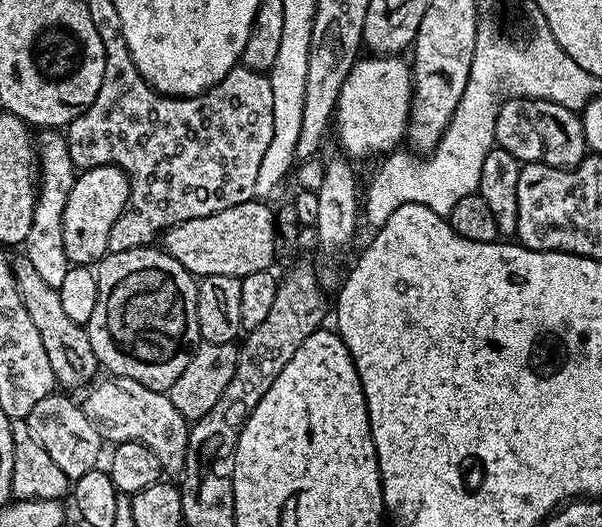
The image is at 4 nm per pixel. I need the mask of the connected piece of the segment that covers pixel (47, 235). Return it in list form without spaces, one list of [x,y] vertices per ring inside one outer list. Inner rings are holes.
[[[54,128],[43,129],[36,138],[36,161],[38,164],[36,179],[38,199],[34,209],[32,228],[24,243],[24,256],[32,262],[45,283],[57,287],[64,284],[64,276],[68,276],[72,265],[64,252],[62,217],[64,216],[64,204],[68,204],[68,192],[72,192],[76,167],[72,164],[72,156],[68,156],[65,133]]]

